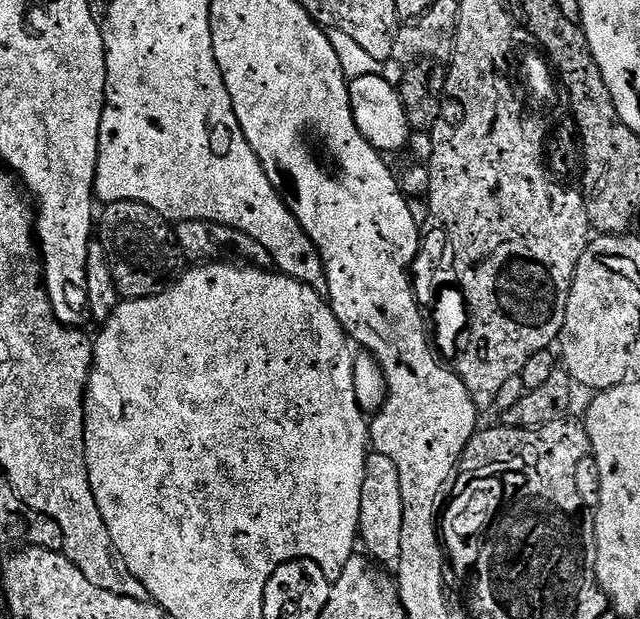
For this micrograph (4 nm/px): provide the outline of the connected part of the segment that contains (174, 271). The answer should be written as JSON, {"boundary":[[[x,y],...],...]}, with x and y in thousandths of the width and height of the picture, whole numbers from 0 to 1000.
{"boundary":[[[217,326],[163,331],[155,342],[155,389],[166,405],[173,447],[189,485],[245,478],[283,451],[292,426],[266,357],[236,339],[236,333]]]}

